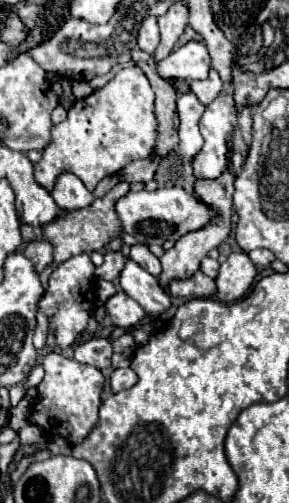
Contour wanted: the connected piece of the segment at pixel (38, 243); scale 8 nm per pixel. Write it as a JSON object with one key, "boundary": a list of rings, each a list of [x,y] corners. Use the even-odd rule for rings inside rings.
{"boundary":[[[34,239],[34,241],[30,241],[30,243],[24,247],[24,255],[34,261],[38,273],[40,273],[48,263],[52,263],[52,253],[54,253],[52,245],[50,245],[48,241],[42,241],[42,239]]]}

